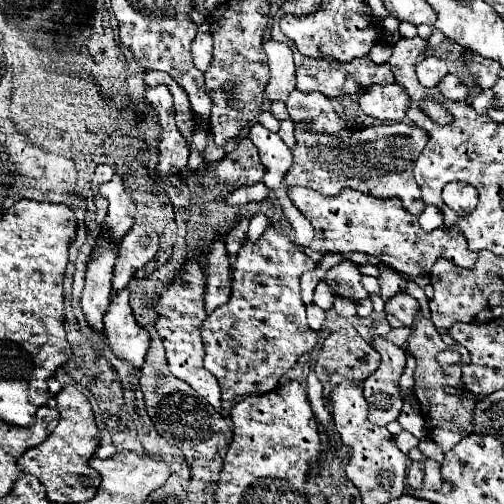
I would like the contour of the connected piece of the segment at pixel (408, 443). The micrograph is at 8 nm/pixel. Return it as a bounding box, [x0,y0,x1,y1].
[396,431,420,453]

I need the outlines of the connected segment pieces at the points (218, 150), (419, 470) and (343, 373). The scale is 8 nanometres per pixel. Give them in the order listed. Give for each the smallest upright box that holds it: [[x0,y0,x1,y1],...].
[[204,135,224,163],[408,463,424,489],[316,325,380,395]]

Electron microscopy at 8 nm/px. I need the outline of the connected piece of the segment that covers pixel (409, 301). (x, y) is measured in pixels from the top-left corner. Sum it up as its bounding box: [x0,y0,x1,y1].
[384,293,420,325]

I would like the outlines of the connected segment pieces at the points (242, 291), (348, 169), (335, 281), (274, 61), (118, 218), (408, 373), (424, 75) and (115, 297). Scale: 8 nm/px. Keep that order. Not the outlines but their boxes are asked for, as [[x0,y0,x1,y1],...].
[[202,227,318,401],[284,123,428,215],[326,261,369,303],[264,41,296,101],[100,175,136,241],[400,351,416,393],[416,57,448,87],[104,287,150,367]]

